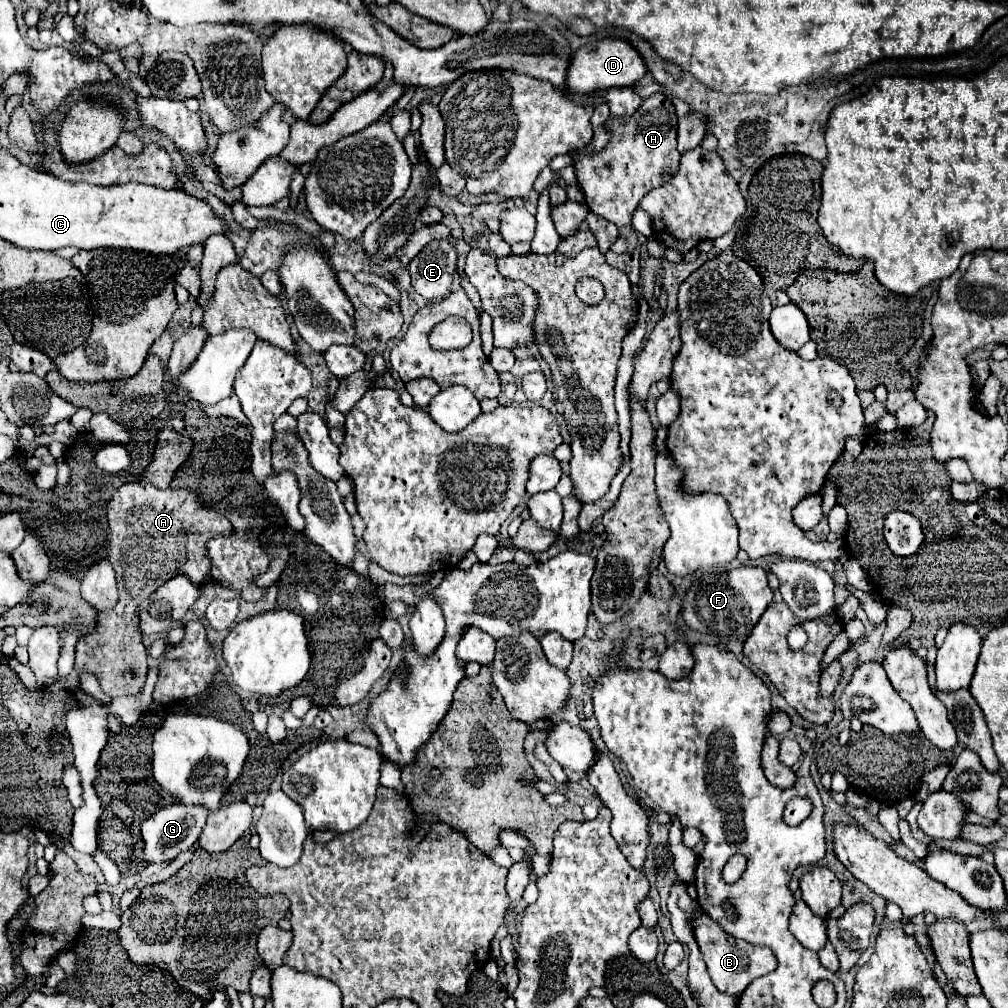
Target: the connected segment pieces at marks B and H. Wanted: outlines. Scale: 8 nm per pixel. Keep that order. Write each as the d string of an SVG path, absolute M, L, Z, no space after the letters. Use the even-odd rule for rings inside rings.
M701 908L691 912L689 918L693 926L693 936L699 944L699 950L703 954L703 960L707 964L707 972L715 984L715 988L729 996L741 996L741 992L759 976L765 976L777 968L775 954L765 946L751 946L743 940L737 940L721 930L717 922L713 922Z
M653 94L643 100L631 118L609 118L607 126L611 130L609 144L593 156L579 158L575 170L589 210L621 228L631 224L639 200L649 190L663 184L661 172L677 172L677 162L681 158L677 152L677 114L665 94Z

